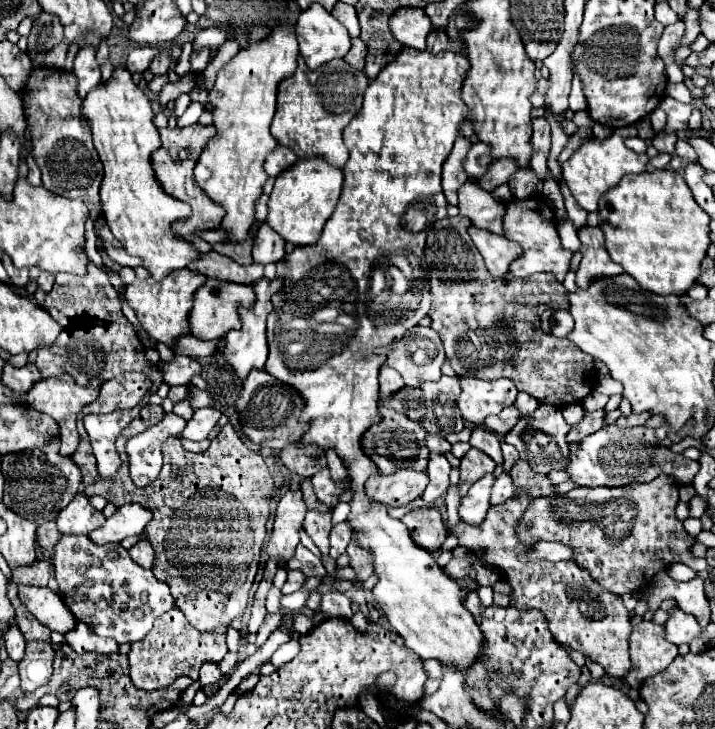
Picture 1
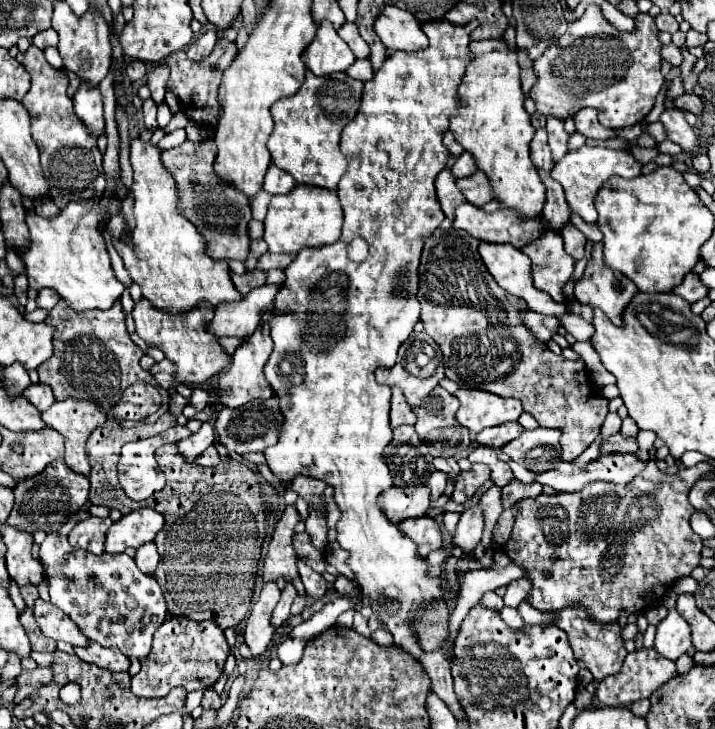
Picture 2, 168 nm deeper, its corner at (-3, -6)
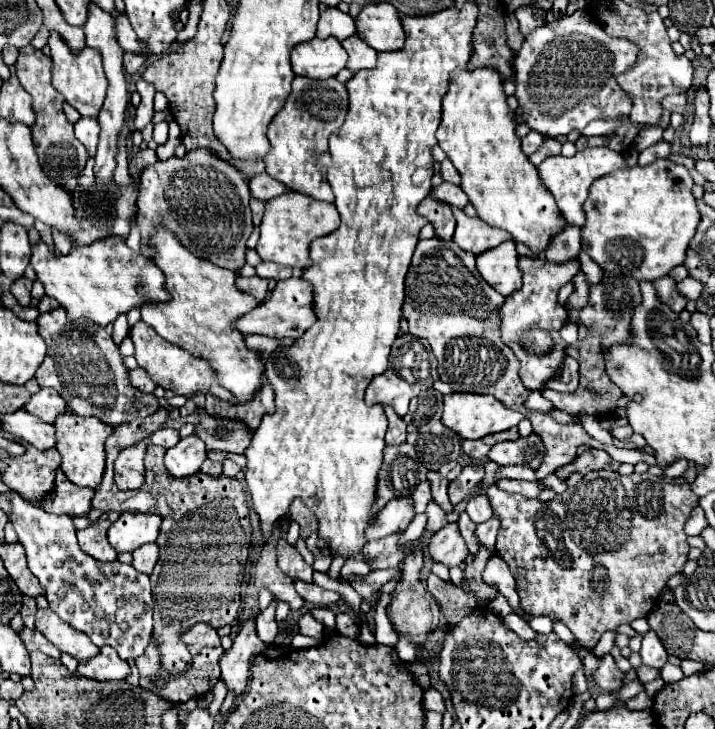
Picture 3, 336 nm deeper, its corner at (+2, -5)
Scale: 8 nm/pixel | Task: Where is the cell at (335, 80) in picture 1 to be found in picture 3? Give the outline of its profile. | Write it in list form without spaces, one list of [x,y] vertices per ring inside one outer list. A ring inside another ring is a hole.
[[[307,77],[293,79],[293,91],[291,91],[287,103],[269,123],[267,139],[269,139],[271,149],[265,157],[265,165],[267,165],[265,171],[273,179],[281,181],[283,185],[287,185],[293,191],[333,203],[333,191],[325,177],[325,169],[331,161],[327,141],[329,141],[331,133],[335,129],[339,129],[345,121],[345,115],[349,109],[349,93],[347,93],[347,87],[341,81],[337,81],[337,77],[329,77],[323,83],[321,93],[317,89],[319,83],[321,81],[313,81]]]

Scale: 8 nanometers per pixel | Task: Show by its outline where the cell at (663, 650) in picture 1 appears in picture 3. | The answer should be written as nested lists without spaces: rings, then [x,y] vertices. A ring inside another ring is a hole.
[[[641,665],[641,667],[637,669],[637,679],[639,679],[643,685],[647,685],[649,681],[653,681],[653,679],[657,679],[657,677],[659,677],[659,671],[653,669],[653,667]]]

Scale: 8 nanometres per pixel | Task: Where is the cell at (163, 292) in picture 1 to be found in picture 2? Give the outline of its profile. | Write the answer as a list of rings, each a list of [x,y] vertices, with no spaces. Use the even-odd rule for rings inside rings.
[[[140,300],[132,310],[136,334],[148,344],[156,346],[164,352],[164,356],[174,364],[174,386],[186,384],[186,386],[200,386],[208,378],[220,374],[222,370],[230,368],[230,354],[224,352],[218,338],[210,332],[206,332],[208,322],[214,318],[214,310],[208,306],[202,306],[200,310],[192,310],[182,316],[174,316],[162,310],[156,310],[150,306],[150,302]]]

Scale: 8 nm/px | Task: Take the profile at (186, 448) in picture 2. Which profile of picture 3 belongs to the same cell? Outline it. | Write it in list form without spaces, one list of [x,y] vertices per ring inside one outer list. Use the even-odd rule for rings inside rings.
[[[197,435],[179,439],[179,443],[165,453],[165,467],[175,477],[187,477],[201,469],[201,463],[207,457],[205,445]]]

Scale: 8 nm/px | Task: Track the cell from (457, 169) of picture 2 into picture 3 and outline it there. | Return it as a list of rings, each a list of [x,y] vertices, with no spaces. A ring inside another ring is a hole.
[[[445,159],[445,161],[441,163],[441,175],[443,175],[443,181],[455,183],[455,185],[459,185],[459,181],[461,181],[461,177],[459,177],[455,165],[453,165],[449,159]]]

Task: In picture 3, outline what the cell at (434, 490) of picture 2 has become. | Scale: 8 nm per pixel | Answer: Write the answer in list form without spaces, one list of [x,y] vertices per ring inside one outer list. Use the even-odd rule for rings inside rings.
[[[429,481],[419,483],[411,497],[413,497],[413,501],[415,501],[415,513],[423,513],[425,507],[429,505],[429,501],[431,501],[431,483],[429,483]]]

